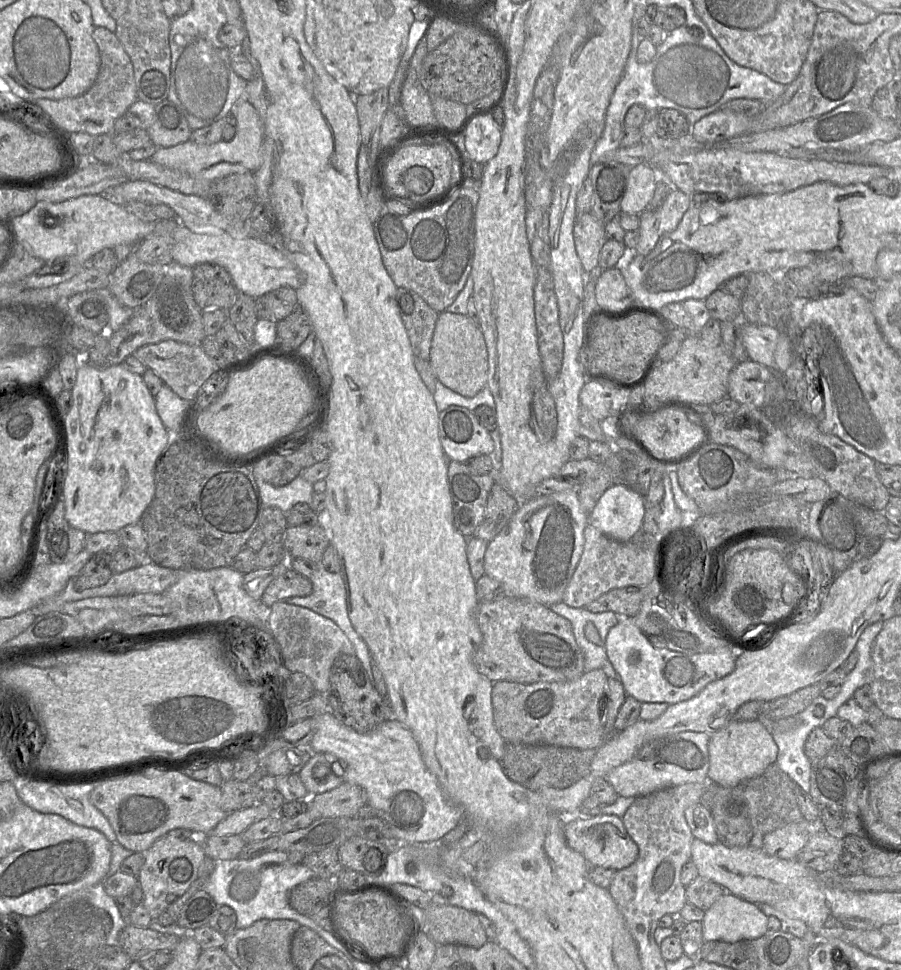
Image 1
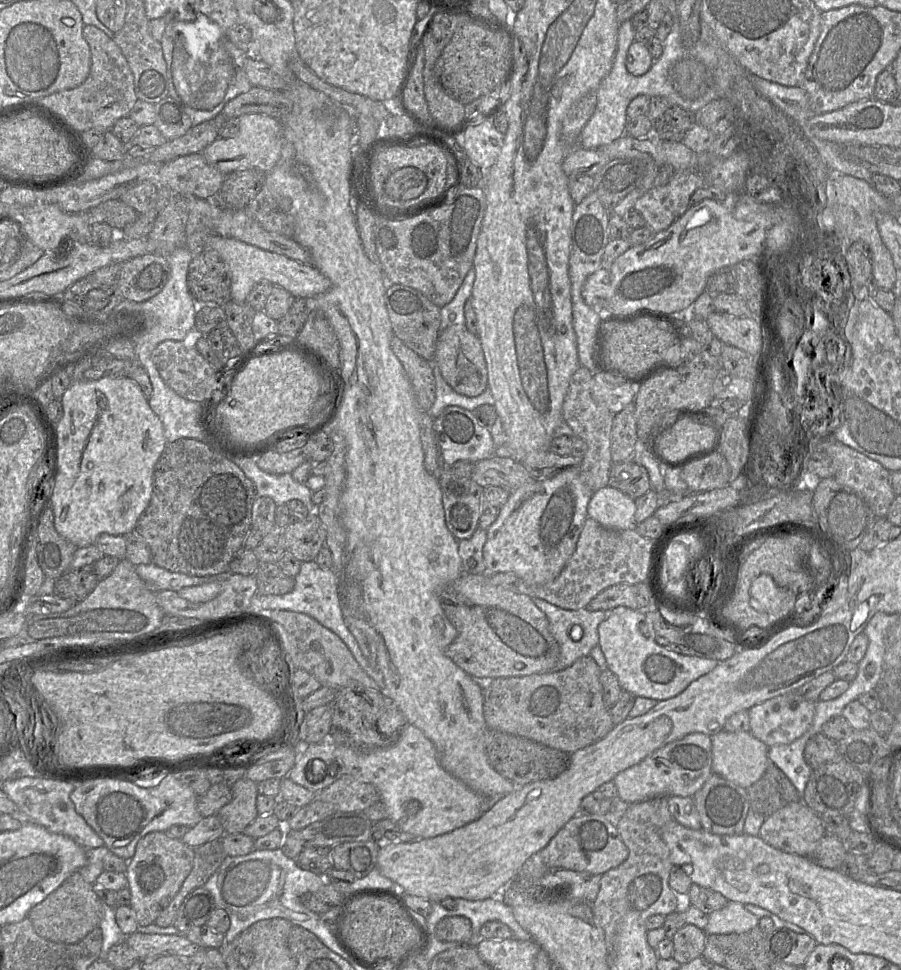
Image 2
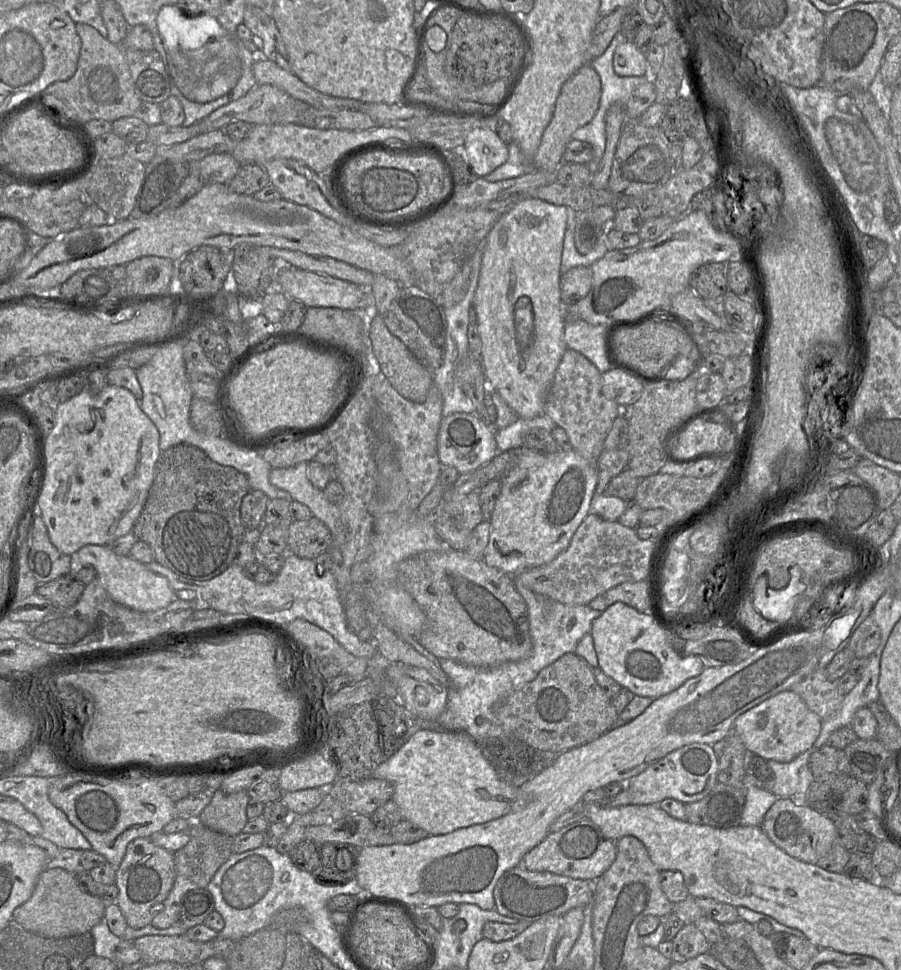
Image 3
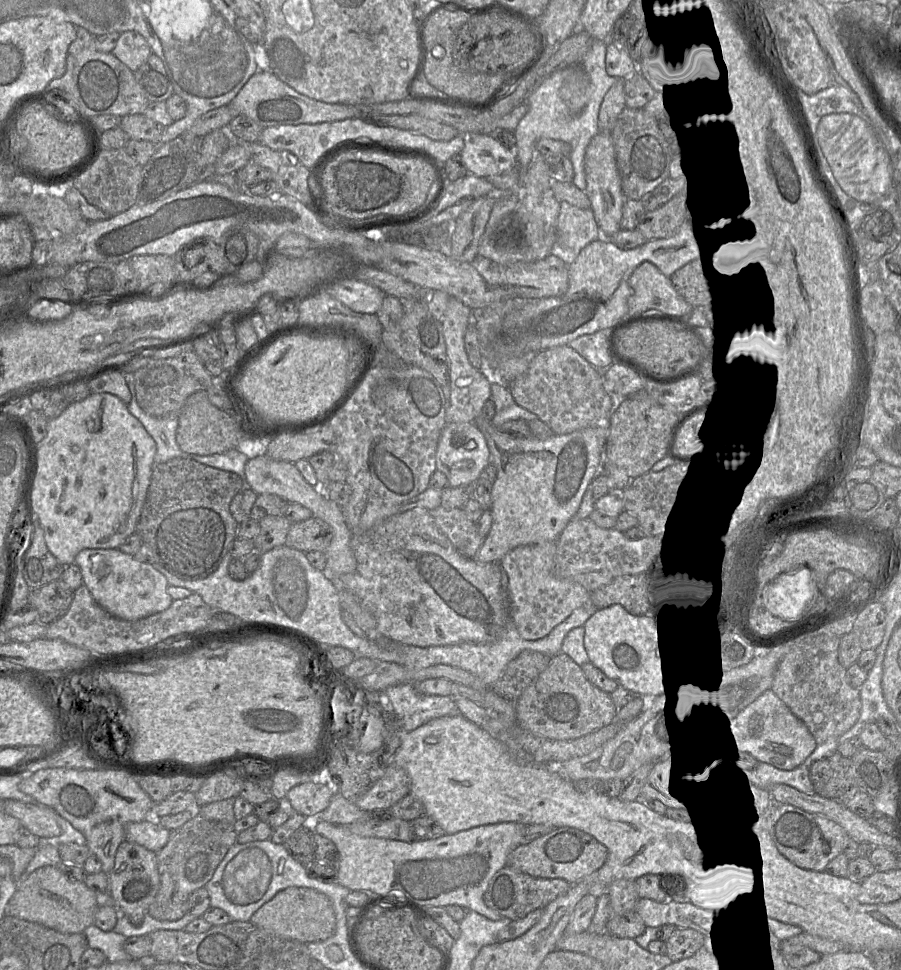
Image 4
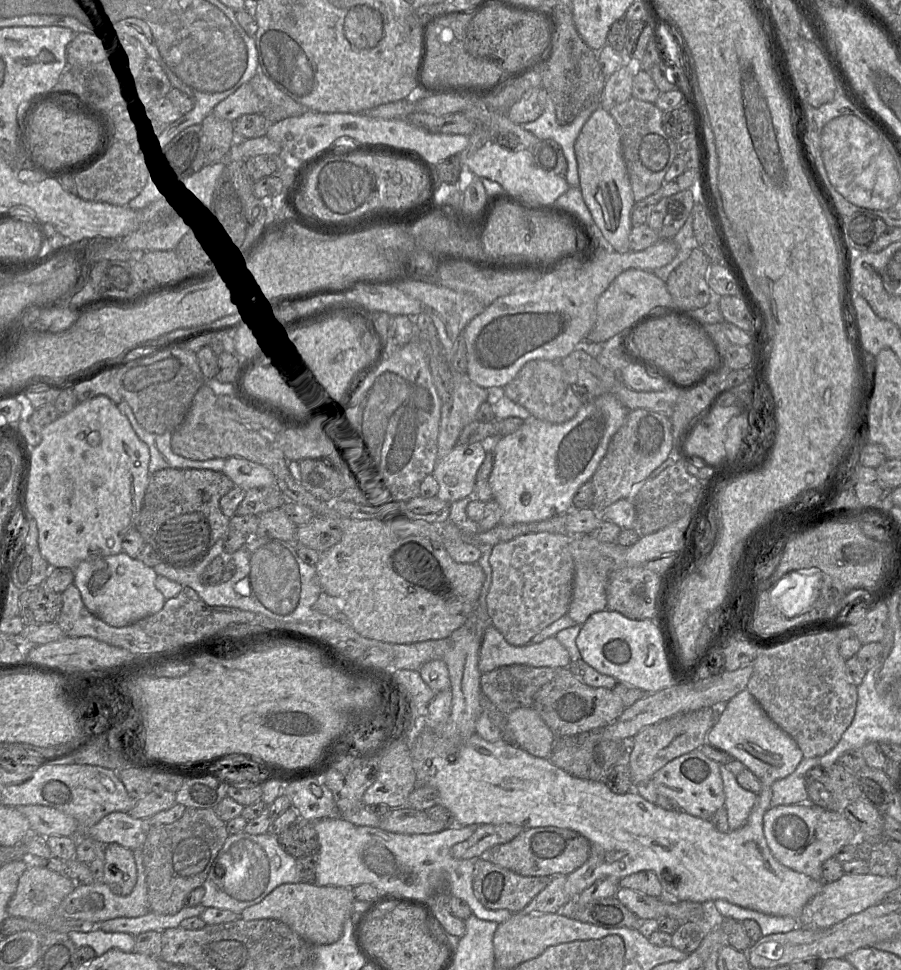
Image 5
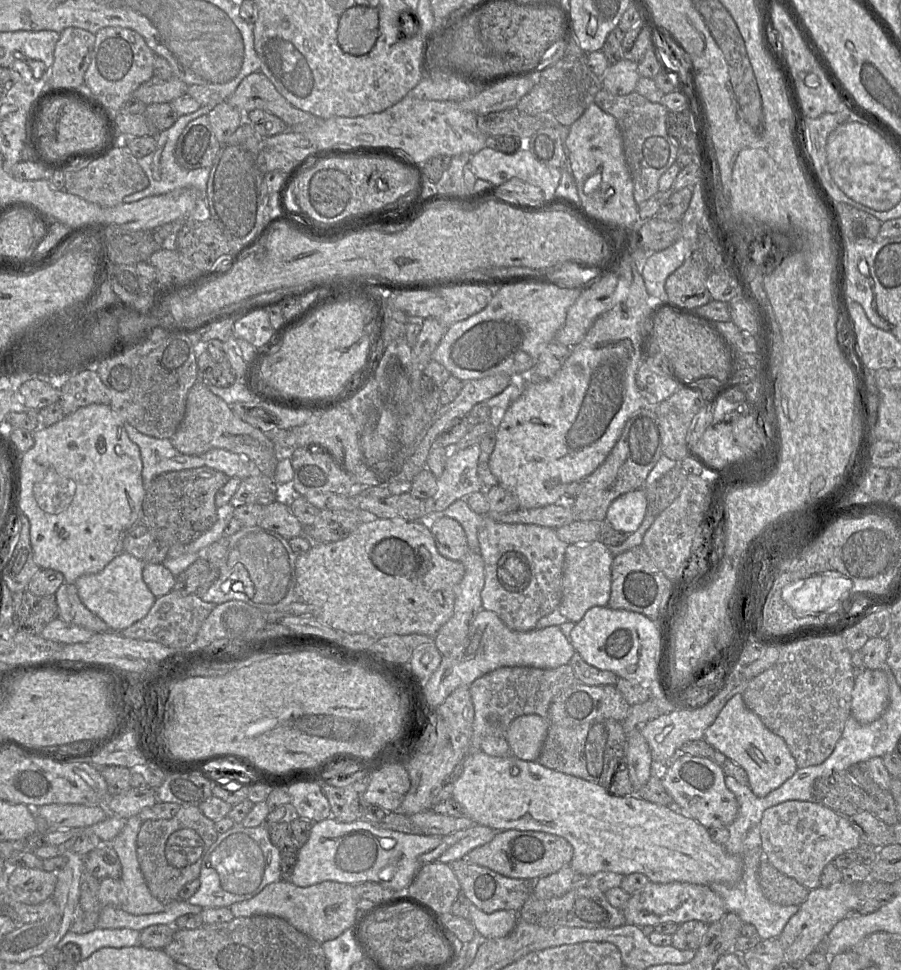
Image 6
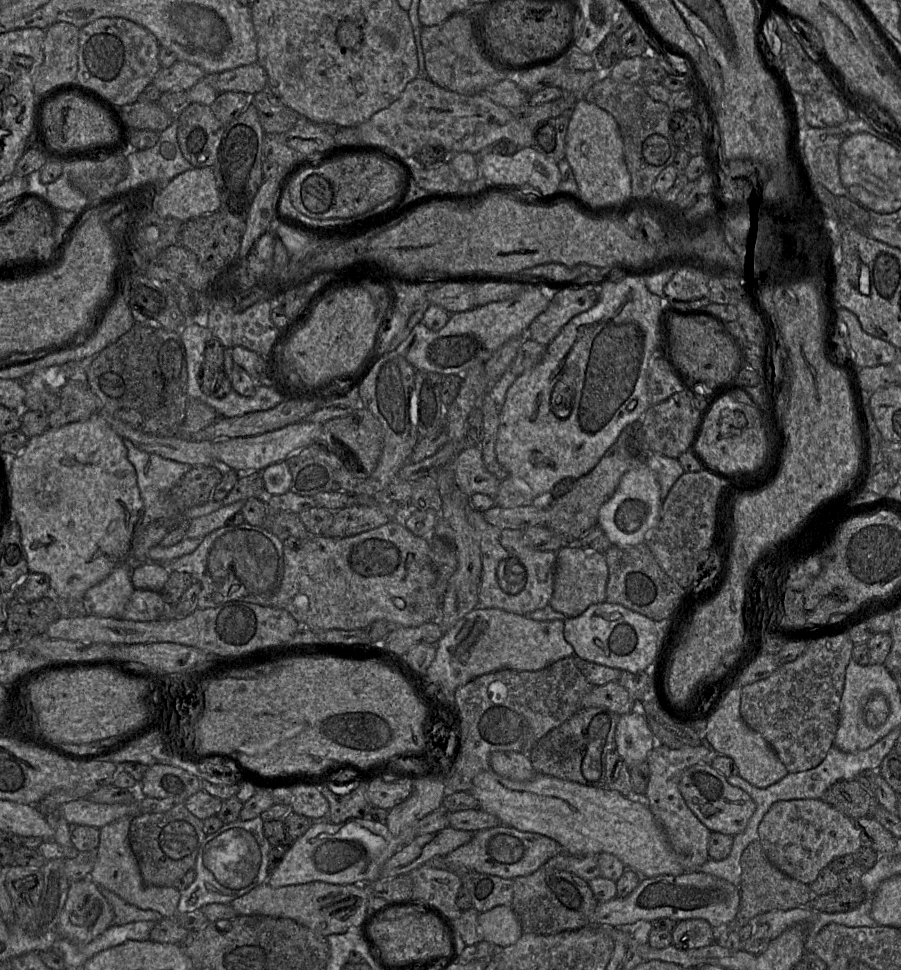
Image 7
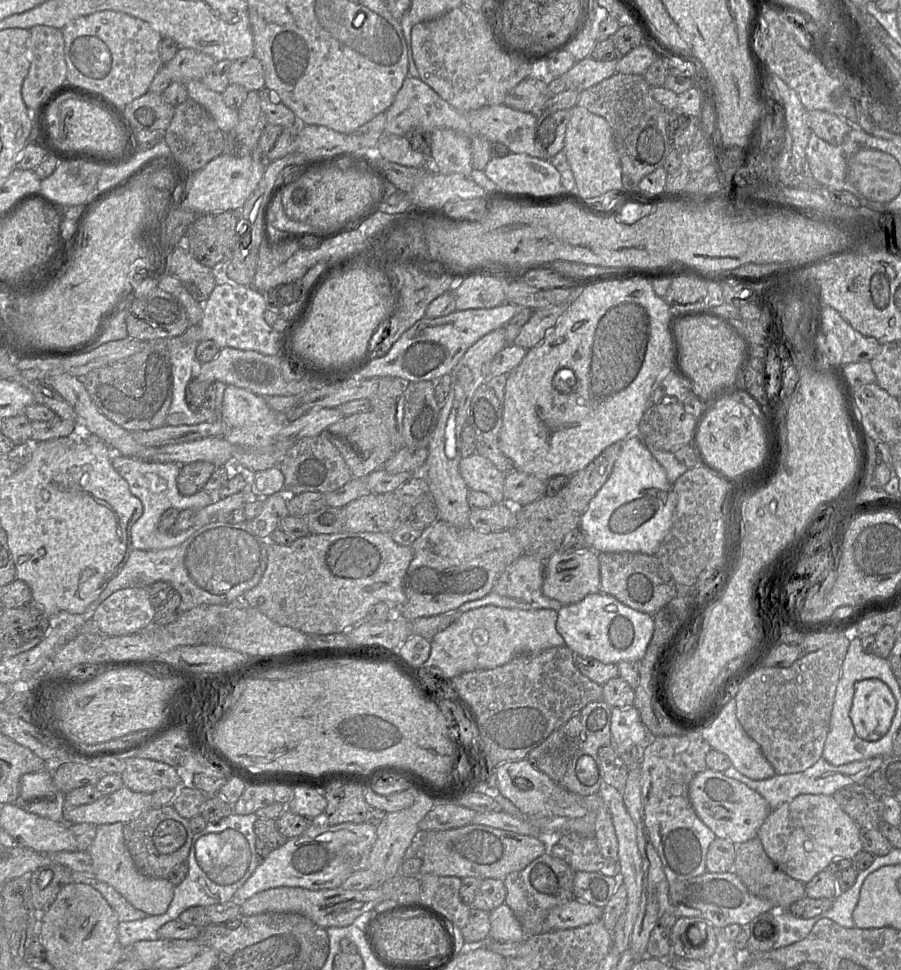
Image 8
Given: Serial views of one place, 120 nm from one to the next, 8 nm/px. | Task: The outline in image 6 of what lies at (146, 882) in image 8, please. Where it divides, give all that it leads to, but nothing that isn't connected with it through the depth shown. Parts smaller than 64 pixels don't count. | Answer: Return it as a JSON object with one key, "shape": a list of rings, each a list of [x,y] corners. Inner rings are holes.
{"shape":[[[138,815],[128,818],[121,832],[111,841],[111,845],[119,857],[122,873],[117,879],[104,878],[100,880],[98,899],[102,907],[111,905],[133,915],[144,915],[162,912],[169,905],[160,902],[151,894],[140,869],[136,840],[141,825],[142,820]]]}

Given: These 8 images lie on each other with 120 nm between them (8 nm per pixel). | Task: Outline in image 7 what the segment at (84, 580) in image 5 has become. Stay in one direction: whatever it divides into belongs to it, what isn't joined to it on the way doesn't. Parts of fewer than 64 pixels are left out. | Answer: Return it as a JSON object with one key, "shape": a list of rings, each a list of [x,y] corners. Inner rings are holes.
{"shape":[[[130,560],[117,566],[103,581],[84,596],[90,613],[106,618],[122,618],[127,602],[135,591]]]}

